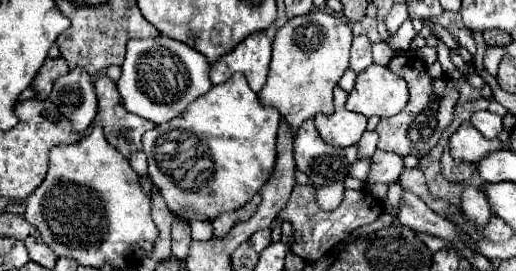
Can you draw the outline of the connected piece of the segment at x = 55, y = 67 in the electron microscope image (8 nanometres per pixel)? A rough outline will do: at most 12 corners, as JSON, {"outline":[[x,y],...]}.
{"outline":[[62,57],[46,59],[32,81],[38,99],[48,99],[54,81],[68,73]]}

